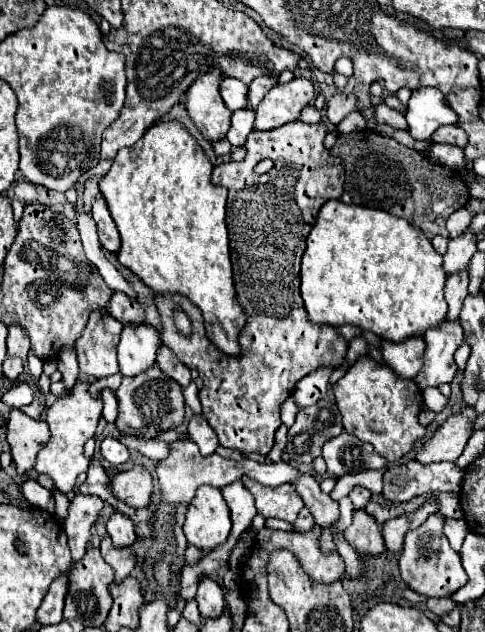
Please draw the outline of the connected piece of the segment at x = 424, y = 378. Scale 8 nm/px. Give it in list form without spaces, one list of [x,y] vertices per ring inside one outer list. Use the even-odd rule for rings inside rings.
[[[444,319],[440,325],[424,333],[426,339],[426,365],[416,375],[420,389],[438,387],[442,383],[452,383],[456,375],[454,351],[462,345],[462,325],[460,319]]]

